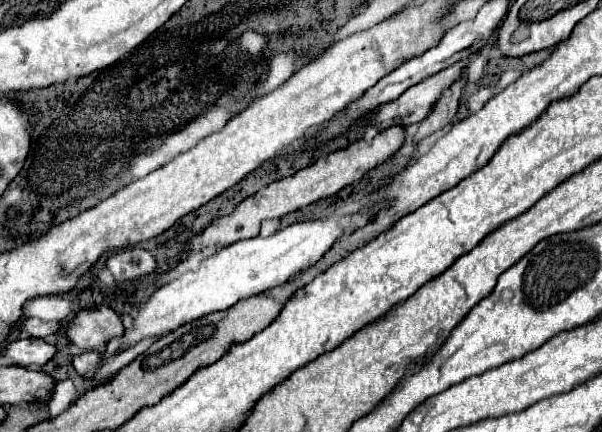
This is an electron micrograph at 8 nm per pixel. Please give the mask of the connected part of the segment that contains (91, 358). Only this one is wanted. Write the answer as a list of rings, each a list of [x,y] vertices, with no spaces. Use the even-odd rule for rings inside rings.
[[[85,352],[85,354],[73,358],[73,366],[79,372],[79,376],[83,376],[85,380],[93,380],[97,376],[99,368],[103,366],[103,360],[101,360],[101,354],[97,354],[97,352]]]

